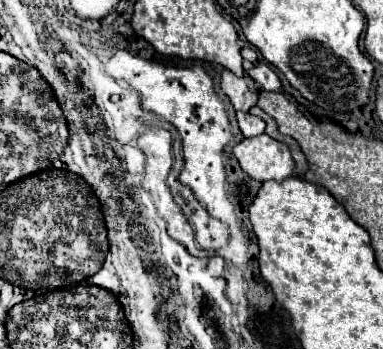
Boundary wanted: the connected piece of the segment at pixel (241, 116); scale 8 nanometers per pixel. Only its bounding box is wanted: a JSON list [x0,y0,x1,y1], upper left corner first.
[237,112,265,136]

